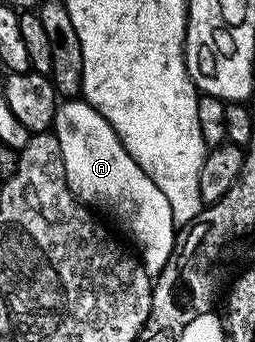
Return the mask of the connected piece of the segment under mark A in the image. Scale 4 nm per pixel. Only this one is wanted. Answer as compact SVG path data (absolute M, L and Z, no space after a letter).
M65 99L58 104L52 132L59 139L69 190L90 209L102 214L105 212L106 218L114 217L129 232L130 239L141 248L141 264L150 278L157 278L169 261L175 244L175 226L167 195L163 195L147 171L143 171L143 167L131 159L115 127L111 127L111 123L107 123L107 119L103 119L103 115L99 115L99 111L84 99Z

